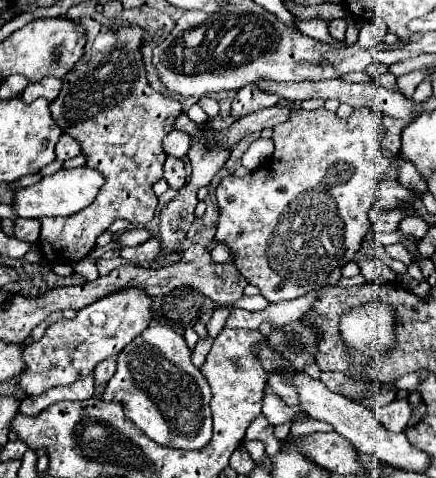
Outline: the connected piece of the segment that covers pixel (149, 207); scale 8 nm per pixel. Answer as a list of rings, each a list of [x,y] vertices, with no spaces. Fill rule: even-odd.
[[[82,18],[80,24],[86,28],[86,46],[84,56],[74,64],[74,68],[62,78],[62,90],[56,100],[50,102],[50,112],[56,124],[62,128],[64,134],[72,136],[86,156],[86,166],[102,172],[106,184],[100,188],[96,200],[68,218],[42,218],[42,230],[38,248],[42,256],[50,264],[72,264],[86,258],[92,248],[96,246],[96,238],[118,218],[132,224],[146,224],[152,220],[156,212],[156,196],[152,192],[154,182],[162,178],[162,166],[166,160],[166,152],[162,148],[162,140],[168,132],[174,130],[174,120],[182,112],[180,102],[168,96],[158,94],[150,88],[142,64],[140,44],[142,44],[142,30],[138,26],[132,28],[114,28],[94,22],[92,18]]]

